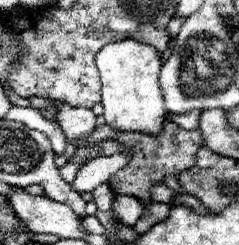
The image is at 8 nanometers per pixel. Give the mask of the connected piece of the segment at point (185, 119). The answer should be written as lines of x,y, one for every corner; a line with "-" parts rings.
192,110
186,114
170,114
168,118
186,130
192,130
198,126
198,116
200,116
200,110

